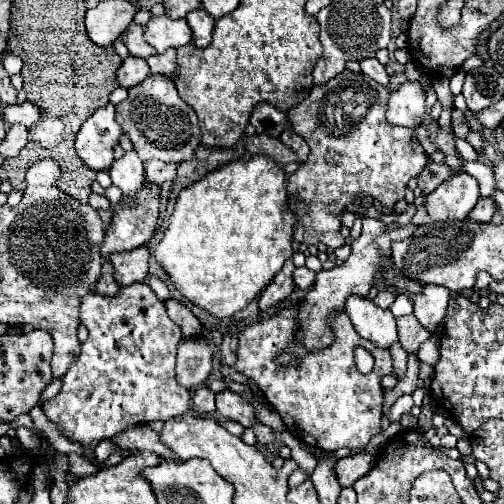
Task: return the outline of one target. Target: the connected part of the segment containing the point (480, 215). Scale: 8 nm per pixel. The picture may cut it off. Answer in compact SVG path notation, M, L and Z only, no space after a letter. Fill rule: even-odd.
M480 197L468 219L480 221L480 223L490 223L494 213L496 213L496 201L490 197Z

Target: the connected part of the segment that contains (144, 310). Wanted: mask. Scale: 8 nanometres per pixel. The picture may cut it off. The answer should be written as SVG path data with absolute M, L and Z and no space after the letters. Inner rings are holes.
M134 283L120 287L114 297L98 293L86 293L80 305L80 321L88 329L88 339L82 343L82 351L64 375L60 393L42 403L44 413L56 423L70 441L96 447L100 439L110 439L116 433L144 425L150 421L168 421L170 417L184 415L190 409L192 391L176 381L176 347L182 339L180 327L168 317L164 303L146 283Z

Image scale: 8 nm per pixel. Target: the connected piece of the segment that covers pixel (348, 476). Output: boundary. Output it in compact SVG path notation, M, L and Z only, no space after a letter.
M356 453L350 457L344 457L336 463L336 477L342 487L352 487L356 479L364 477L372 467L376 459L366 453Z

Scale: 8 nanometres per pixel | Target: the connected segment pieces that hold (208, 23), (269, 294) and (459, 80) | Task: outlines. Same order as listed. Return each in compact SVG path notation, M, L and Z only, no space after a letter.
M196 9L186 15L188 25L192 27L192 45L204 49L212 41L212 31L214 31L214 17L208 15L204 9Z
M288 259L284 263L282 271L272 279L272 283L260 295L260 303L258 303L260 311L266 311L268 307L272 307L278 301L286 299L294 291L294 279L292 279L292 275L294 275L294 263L292 263L292 259Z
M456 69L456 75L450 79L450 93L452 93L452 99L454 99L456 95L460 95L460 93L462 93L464 77L466 77L466 73L464 73L462 69Z

